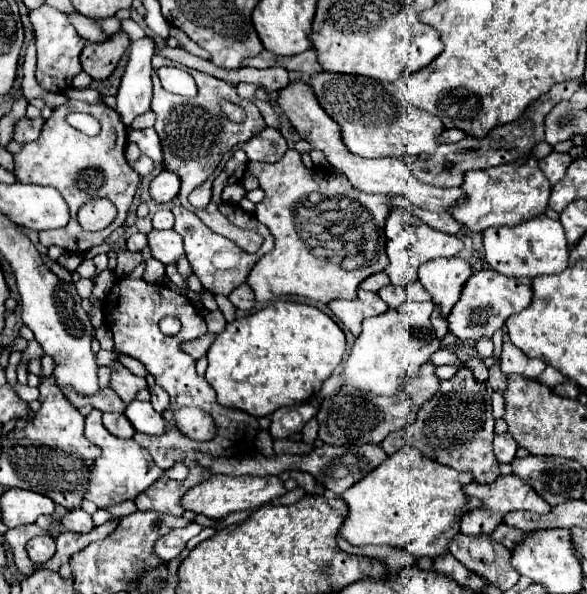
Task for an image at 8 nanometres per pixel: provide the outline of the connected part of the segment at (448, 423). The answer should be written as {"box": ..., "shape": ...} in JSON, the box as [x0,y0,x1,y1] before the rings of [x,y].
{"box":[381,368,499,484],"shape":[[[461,368],[453,378],[441,382],[437,394],[419,408],[415,422],[389,434],[381,448],[391,456],[403,446],[415,446],[423,456],[459,472],[471,472],[475,482],[489,484],[499,476],[499,462],[493,454],[493,426],[495,418],[485,382],[479,382],[471,370]]]}

